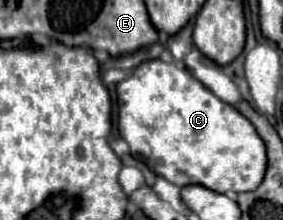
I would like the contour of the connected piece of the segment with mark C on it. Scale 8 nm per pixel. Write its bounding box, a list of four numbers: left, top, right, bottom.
[116,59,266,193]

